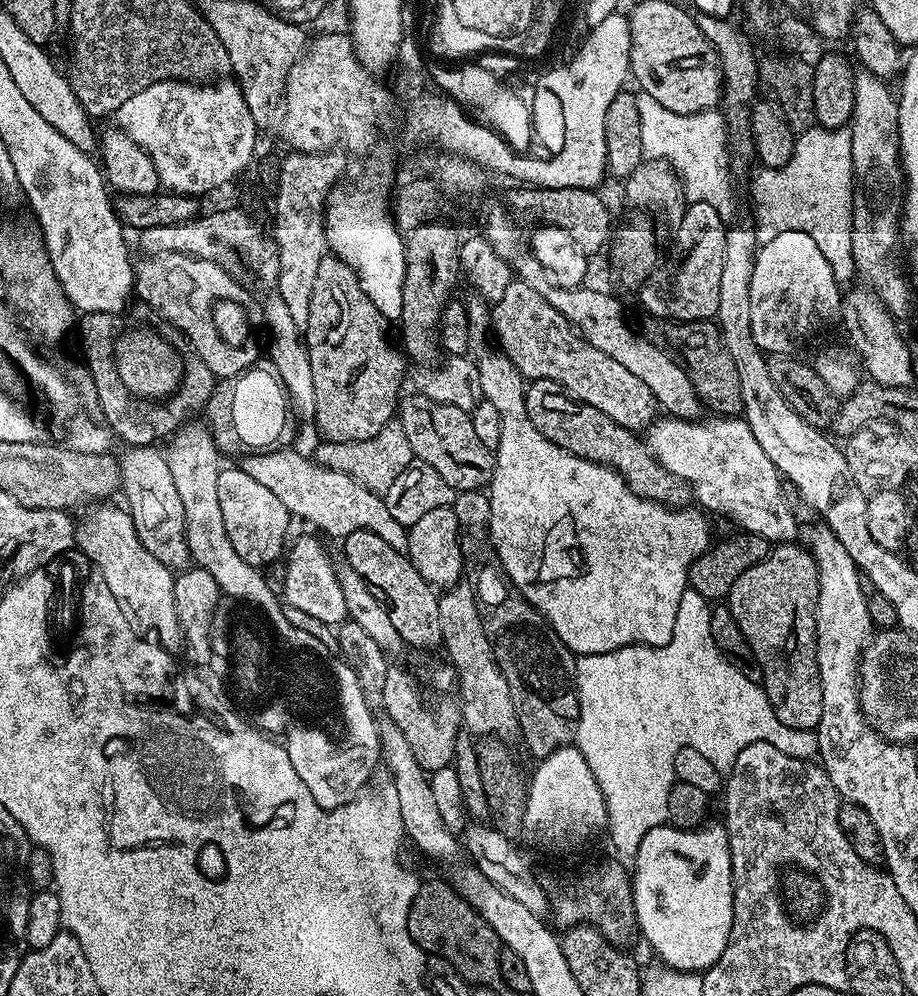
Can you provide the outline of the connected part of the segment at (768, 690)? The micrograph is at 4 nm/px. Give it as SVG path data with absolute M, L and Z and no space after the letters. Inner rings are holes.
M800 542L777 544L769 551L768 557L758 566L750 566L726 598L726 606L738 622L738 630L750 642L750 650L762 670L762 687L765 696L774 708L783 726L793 730L811 729L818 726L822 718L822 682L818 674L816 657L816 607L818 606L818 566L811 551Z

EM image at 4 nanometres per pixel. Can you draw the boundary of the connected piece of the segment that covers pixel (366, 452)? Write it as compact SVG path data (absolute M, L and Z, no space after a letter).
M396 422L382 429L374 438L366 438L362 442L343 444L324 440L317 446L314 459L323 468L346 474L362 486L366 486L366 490L377 494L388 492L390 486L394 486L394 481L398 479L398 474L402 474L402 470L406 470L414 462L410 438L406 438L404 429Z

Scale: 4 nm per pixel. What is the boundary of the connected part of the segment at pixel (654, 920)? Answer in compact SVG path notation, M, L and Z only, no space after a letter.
M705 822L699 828L654 826L637 843L630 875L639 935L667 967L703 974L722 958L734 922L730 846L723 823Z

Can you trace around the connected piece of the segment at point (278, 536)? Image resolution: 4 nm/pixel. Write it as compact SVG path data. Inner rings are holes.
M224 466L218 474L218 502L222 506L222 519L226 522L226 534L230 534L230 543L250 566L263 569L285 555L290 513L266 486L250 478L239 466Z

